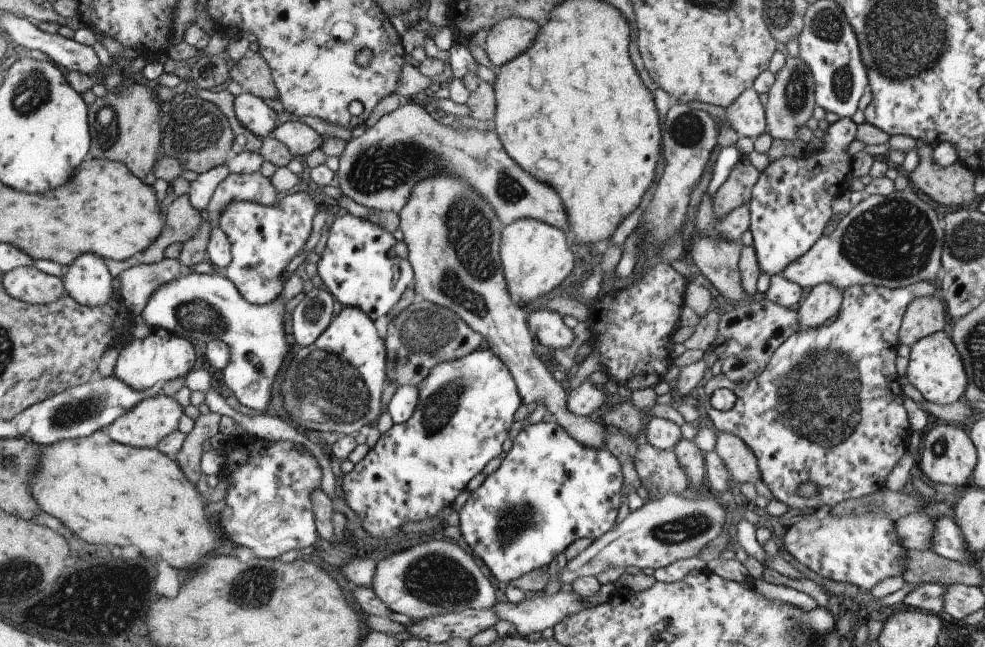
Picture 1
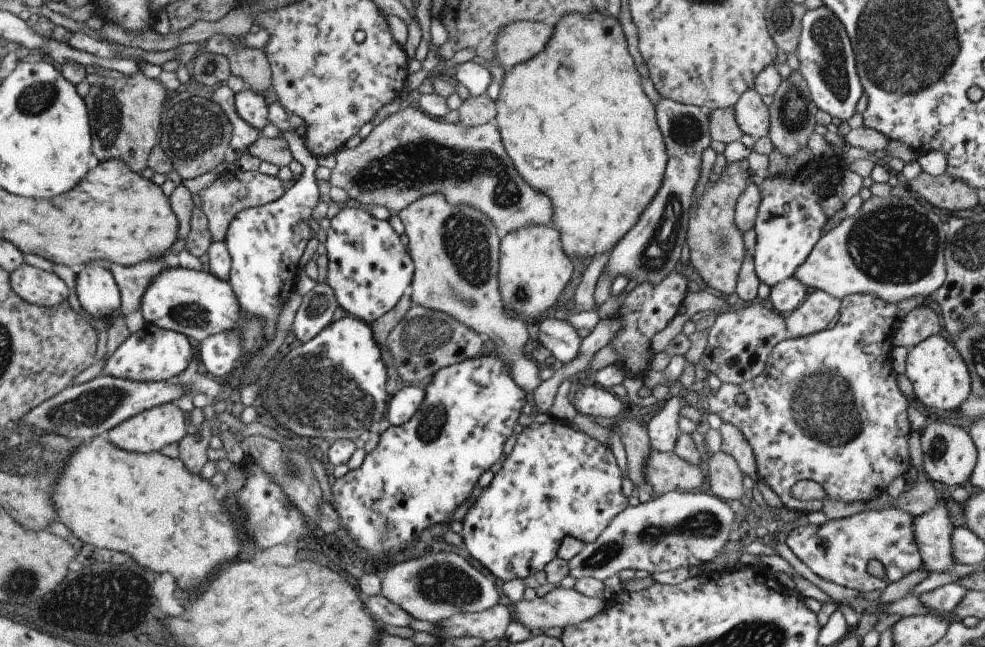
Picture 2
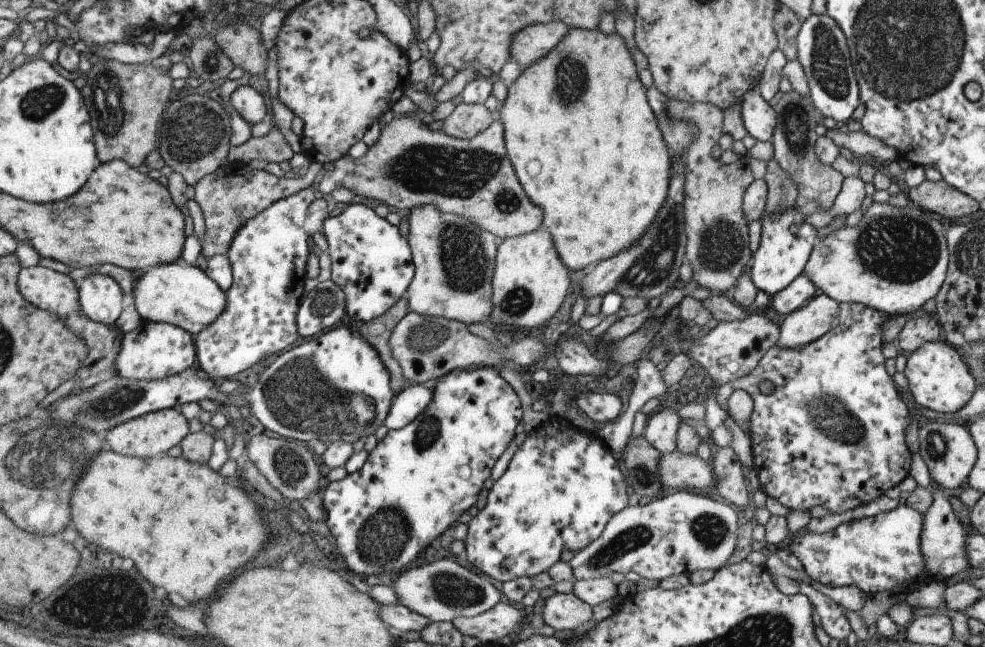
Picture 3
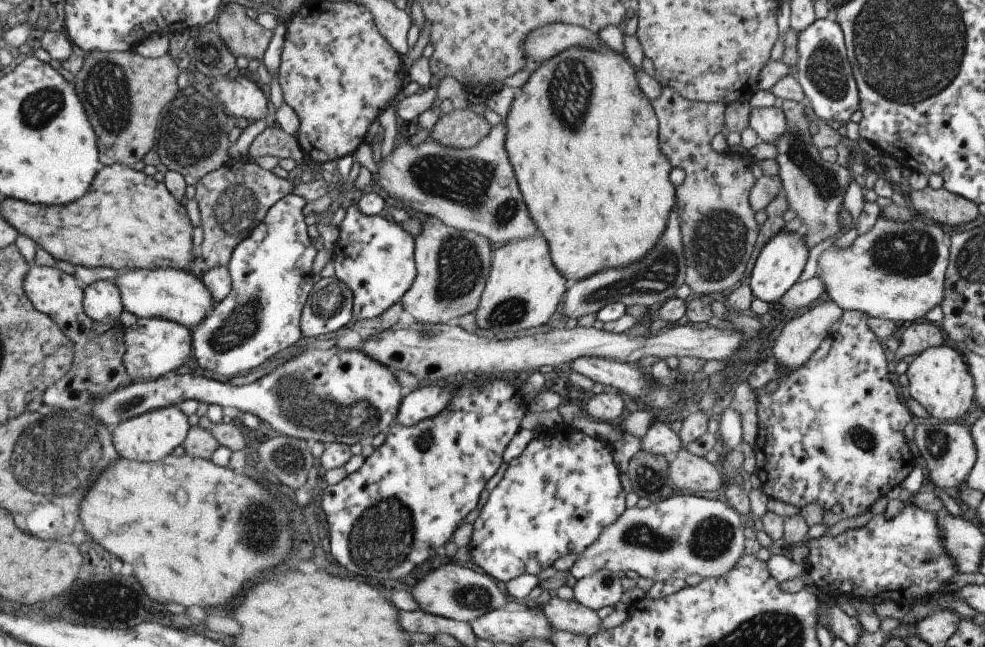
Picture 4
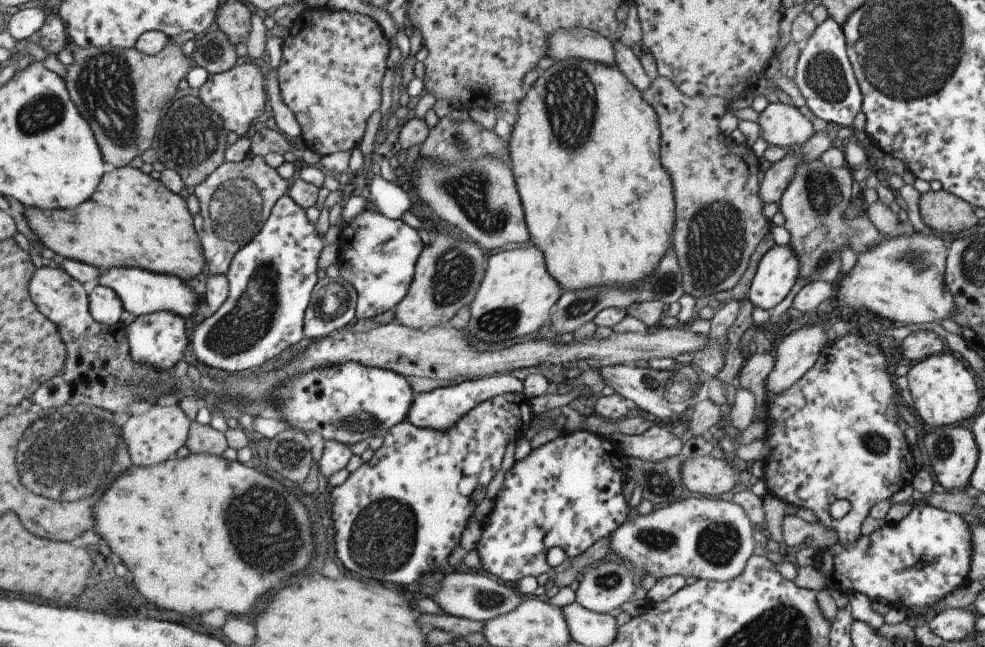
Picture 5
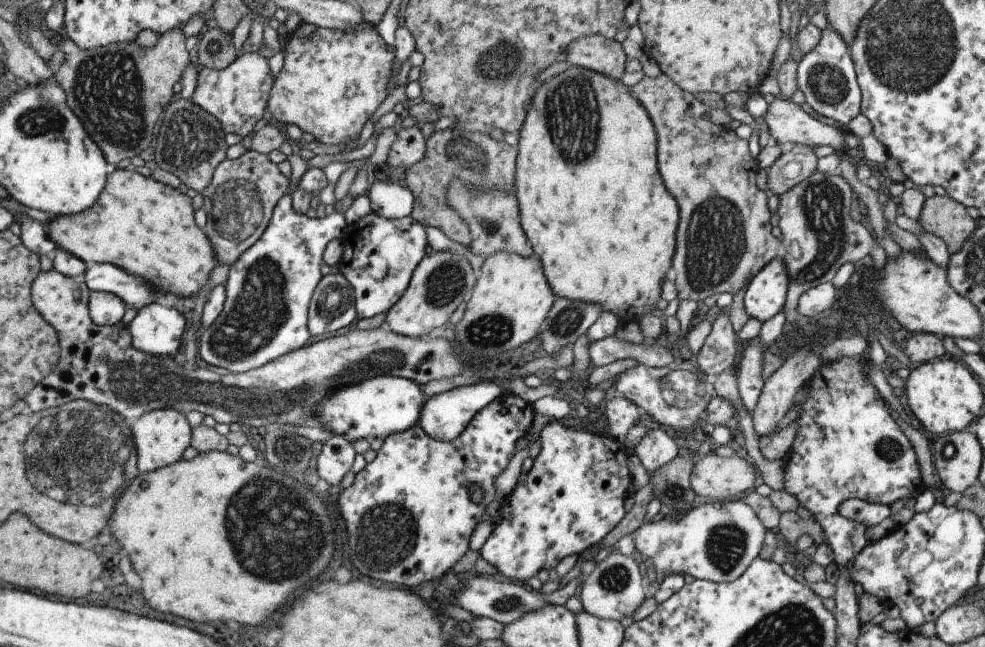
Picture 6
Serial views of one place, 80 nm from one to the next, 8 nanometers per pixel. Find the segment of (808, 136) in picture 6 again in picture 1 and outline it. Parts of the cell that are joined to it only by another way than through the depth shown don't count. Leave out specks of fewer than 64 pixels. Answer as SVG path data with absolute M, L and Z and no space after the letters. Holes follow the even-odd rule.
M746 89L731 105L725 107L725 120L739 137L754 140L766 131L764 106L752 89Z

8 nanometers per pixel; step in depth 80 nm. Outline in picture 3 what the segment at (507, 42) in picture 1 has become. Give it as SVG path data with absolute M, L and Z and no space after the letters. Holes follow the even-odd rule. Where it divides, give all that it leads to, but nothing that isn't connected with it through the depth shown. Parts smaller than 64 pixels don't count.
M560 21L525 26L513 36L509 56L521 66L529 66L547 56L549 50L567 34L567 30L569 27Z

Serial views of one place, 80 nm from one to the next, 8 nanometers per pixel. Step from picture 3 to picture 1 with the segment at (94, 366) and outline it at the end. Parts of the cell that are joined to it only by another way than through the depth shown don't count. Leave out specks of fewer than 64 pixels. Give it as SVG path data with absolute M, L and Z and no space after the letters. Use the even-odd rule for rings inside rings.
M31 265L3 273L3 281L5 292L26 304L49 304L66 295L61 278L43 274Z

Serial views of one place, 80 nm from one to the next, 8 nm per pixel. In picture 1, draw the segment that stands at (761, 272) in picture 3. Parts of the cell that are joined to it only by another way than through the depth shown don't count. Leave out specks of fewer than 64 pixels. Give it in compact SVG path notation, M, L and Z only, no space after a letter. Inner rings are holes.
M839 118L833 124L824 124L823 146L814 151L806 150L799 158L793 156L781 156L778 160L769 162L757 181L753 184L749 204L749 232L753 237L753 250L757 260L757 268L771 276L787 275L787 268L791 268L797 258L805 255L805 252L822 236L823 228L832 216L831 200L842 194L851 183L851 158L847 154L847 146L856 139L857 125L850 118Z

